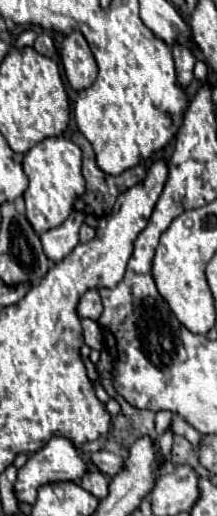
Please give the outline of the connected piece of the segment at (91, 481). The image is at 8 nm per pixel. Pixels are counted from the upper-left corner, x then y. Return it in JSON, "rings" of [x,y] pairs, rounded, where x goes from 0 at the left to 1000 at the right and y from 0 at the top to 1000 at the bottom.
{"rings":[[[442,909],[406,913],[406,917],[378,924],[378,944],[387,944],[396,952],[415,952],[415,955],[424,955],[433,963],[452,963],[452,967],[470,967],[470,963],[498,959],[498,928],[488,928],[461,913],[442,913]]]}

